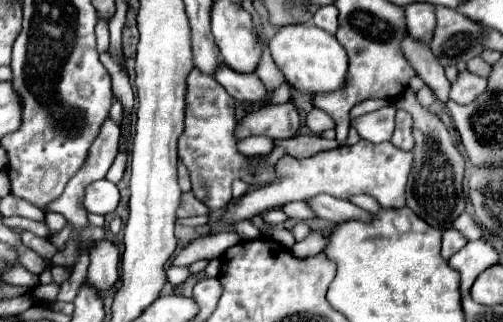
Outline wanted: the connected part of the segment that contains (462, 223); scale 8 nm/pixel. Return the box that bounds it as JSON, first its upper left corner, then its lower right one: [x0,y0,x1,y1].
[453,213,483,241]

